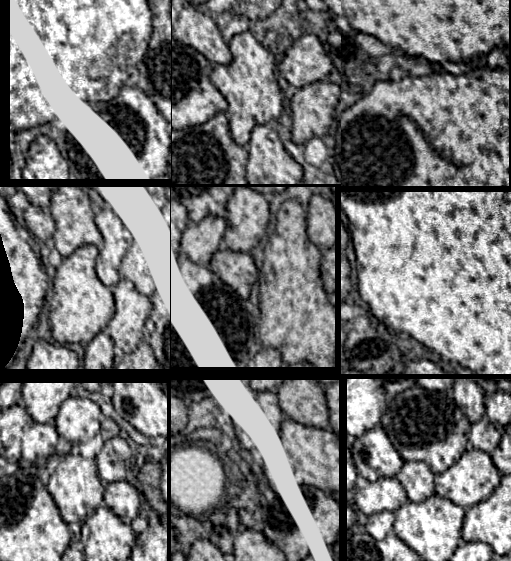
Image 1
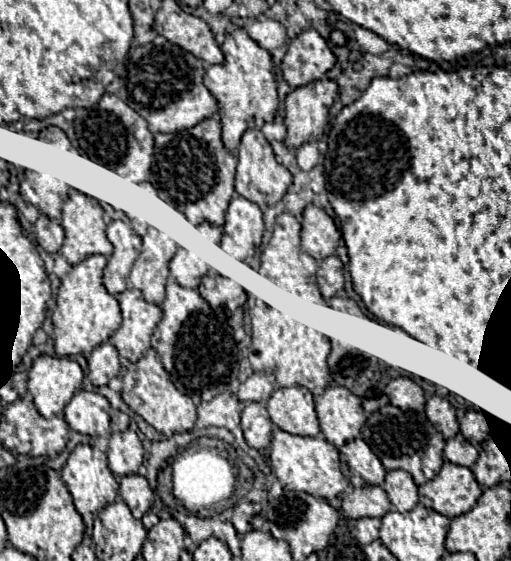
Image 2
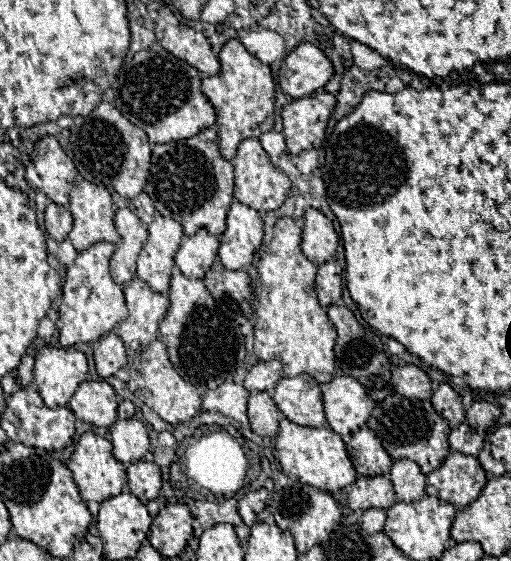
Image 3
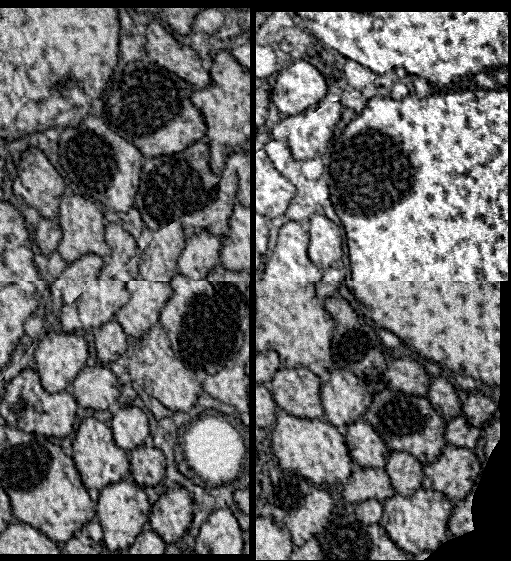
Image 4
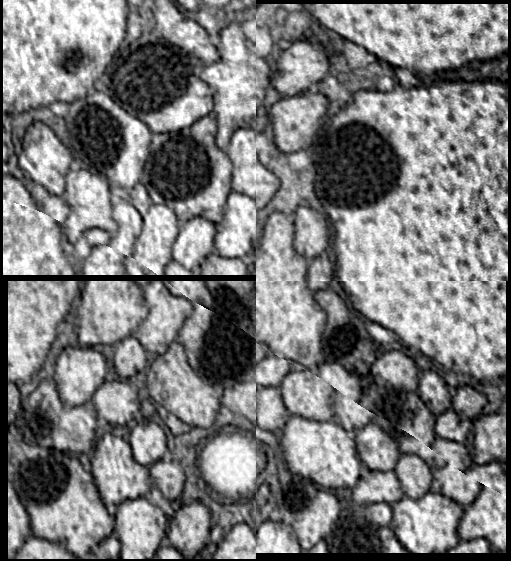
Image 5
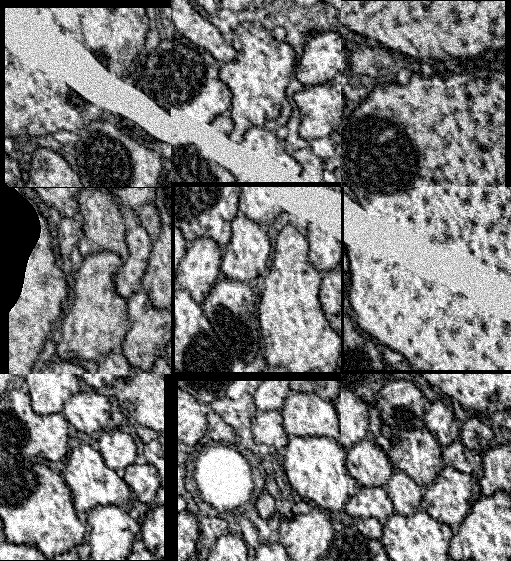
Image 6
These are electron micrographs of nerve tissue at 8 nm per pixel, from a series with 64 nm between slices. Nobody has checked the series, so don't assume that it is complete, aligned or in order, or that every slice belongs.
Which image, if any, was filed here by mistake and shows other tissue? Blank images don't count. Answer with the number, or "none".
none

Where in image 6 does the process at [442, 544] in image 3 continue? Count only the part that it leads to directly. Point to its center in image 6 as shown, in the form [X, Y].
[416, 544]

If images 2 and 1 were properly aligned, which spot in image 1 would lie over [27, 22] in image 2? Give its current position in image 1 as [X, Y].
[42, 16]

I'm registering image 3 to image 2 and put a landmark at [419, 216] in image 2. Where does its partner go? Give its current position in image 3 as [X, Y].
[414, 227]

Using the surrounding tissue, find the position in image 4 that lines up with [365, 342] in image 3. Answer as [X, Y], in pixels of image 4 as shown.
[360, 335]

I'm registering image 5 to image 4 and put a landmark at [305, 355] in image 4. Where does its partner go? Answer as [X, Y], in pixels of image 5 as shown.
[294, 349]

